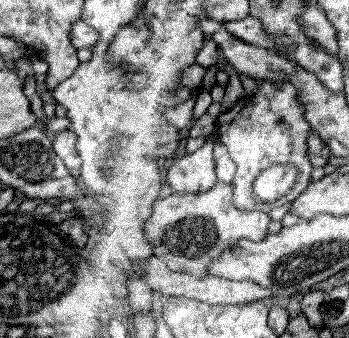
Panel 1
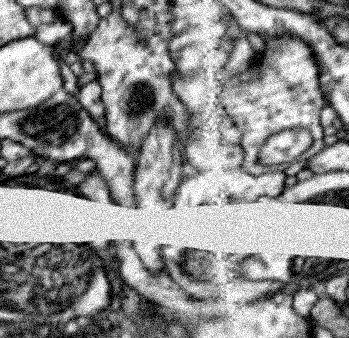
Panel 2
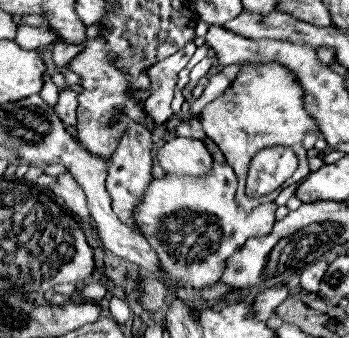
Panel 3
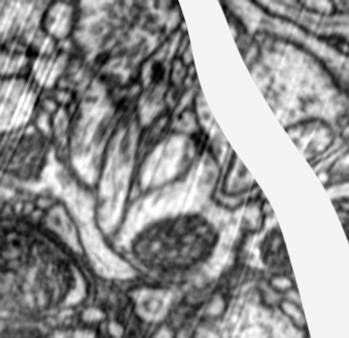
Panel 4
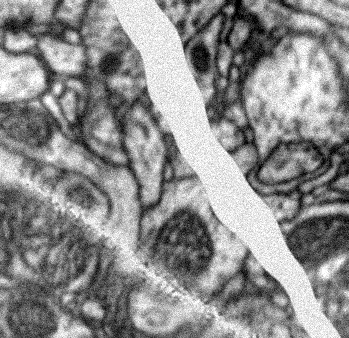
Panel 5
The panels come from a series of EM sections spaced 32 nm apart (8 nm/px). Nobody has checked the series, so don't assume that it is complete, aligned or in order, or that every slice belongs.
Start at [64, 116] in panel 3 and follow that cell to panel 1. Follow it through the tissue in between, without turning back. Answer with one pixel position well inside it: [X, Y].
[65, 143]

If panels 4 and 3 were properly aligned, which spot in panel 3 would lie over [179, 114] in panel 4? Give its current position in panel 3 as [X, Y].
[186, 121]

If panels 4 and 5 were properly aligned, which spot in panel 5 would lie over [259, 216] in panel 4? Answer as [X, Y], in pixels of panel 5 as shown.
[294, 205]

